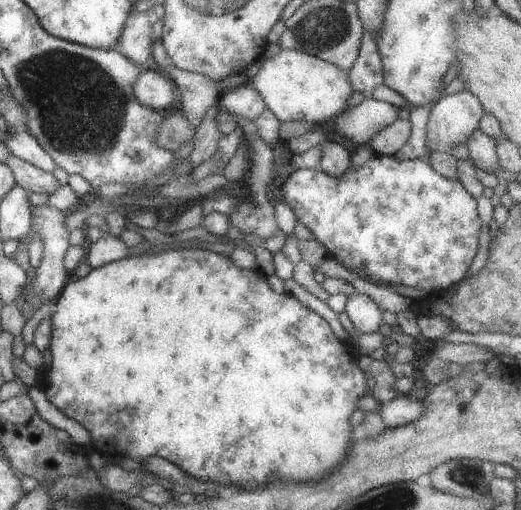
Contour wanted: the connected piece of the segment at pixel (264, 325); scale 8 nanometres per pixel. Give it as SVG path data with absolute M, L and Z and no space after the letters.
M170 242L158 252L126 255L123 258L91 269L85 277L73 283L67 280L60 290L49 315L51 334L49 372L42 379L46 383L47 400L66 417L79 423L94 443L118 447L120 455L142 461L156 455L194 479L218 481L224 485L238 485L244 489L264 486L273 480L304 484L322 480L347 459L351 447L349 417L357 408L356 401L368 391L364 372L355 362L357 352L346 342L338 340L323 318L288 293L276 293L257 270L241 269L233 265L232 257L201 248L181 248Z

